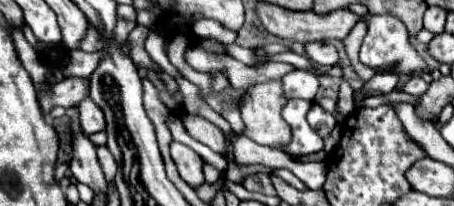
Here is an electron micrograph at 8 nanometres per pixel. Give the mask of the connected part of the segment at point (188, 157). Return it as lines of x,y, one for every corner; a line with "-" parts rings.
170,142
170,156
178,168
178,174
182,180
186,180
192,188
200,186
204,182
202,174
202,158
188,146
180,142

